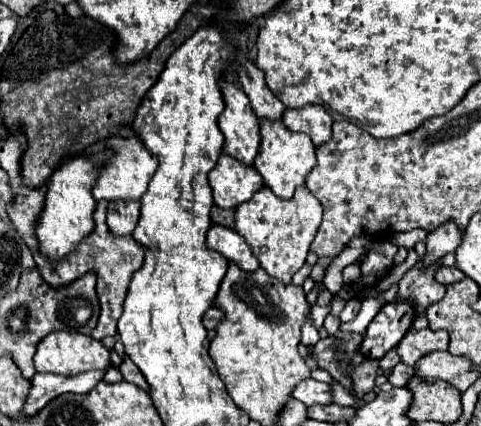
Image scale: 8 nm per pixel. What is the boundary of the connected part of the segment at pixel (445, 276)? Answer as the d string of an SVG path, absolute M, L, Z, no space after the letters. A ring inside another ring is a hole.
M440 267L440 269L436 271L434 279L436 279L438 283L442 283L442 285L450 285L450 283L462 281L464 275L462 275L462 271L458 271L456 267Z

